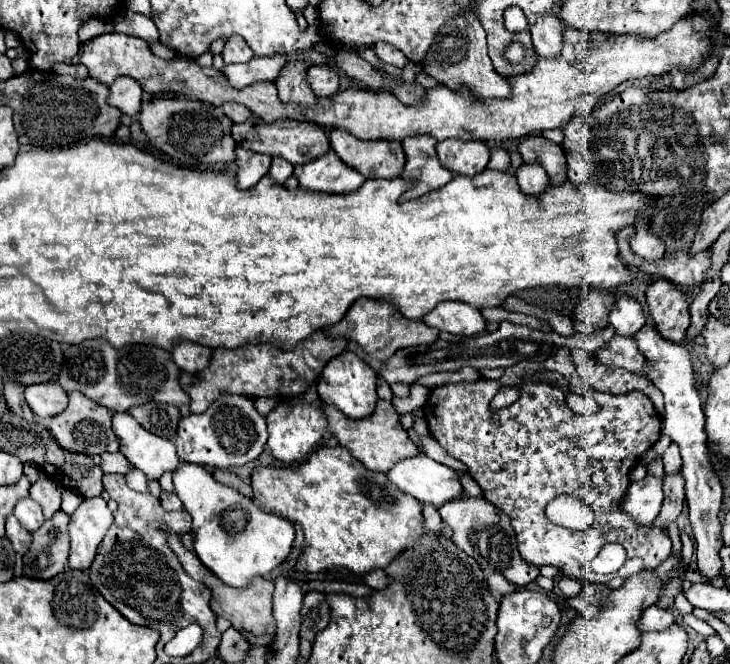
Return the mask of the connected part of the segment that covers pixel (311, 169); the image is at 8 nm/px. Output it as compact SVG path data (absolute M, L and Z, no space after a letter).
M333 150L307 164L295 166L295 176L299 180L299 186L329 194L349 194L365 182L363 174L351 170L341 158L337 158Z

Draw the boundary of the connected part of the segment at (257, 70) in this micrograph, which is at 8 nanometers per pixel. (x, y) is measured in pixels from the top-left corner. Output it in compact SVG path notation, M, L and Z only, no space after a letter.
M275 54L267 58L253 56L251 62L245 64L229 64L223 68L223 74L229 78L231 86L235 88L245 88L255 82L265 82L265 80L275 80L285 66L287 56Z

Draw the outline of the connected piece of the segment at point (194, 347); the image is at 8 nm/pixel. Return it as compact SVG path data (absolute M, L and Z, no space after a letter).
M181 342L179 346L175 346L175 350L171 352L173 362L189 374L199 374L207 368L207 364L211 362L213 350L207 346L199 346L193 342Z

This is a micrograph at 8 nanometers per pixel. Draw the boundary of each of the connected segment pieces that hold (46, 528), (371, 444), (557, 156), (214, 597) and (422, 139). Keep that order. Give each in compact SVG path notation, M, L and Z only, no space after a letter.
M59 510L53 518L45 520L37 532L33 532L31 548L23 556L23 574L27 578L49 580L65 568L69 558L67 524L69 516Z
M379 400L375 412L369 418L361 418L361 420L347 418L335 406L325 406L325 412L327 412L327 420L329 420L329 432L335 434L337 440L339 440L339 444L345 446L347 450L351 450L351 454L359 462L363 462L363 466L367 466L369 470L389 472L395 462L419 454L419 448L409 438L407 430L401 426L397 410L387 400Z
M527 136L519 144L519 152L525 162L543 162L552 185L567 180L566 156L559 144L553 144L543 136Z
M163 526L165 534L167 534L167 544L171 546L171 550L175 550L175 556L179 558L183 570L187 570L187 574L191 574L191 578L195 578L197 582L203 582L209 590L211 590L211 610L217 614L217 616L223 616L227 618L235 630L239 630L251 644L255 646L269 646L273 642L273 634L275 634L275 622L273 622L273 612L271 612L271 606L273 606L273 582L259 576L259 578L253 578L251 580L251 586L245 586L245 588L231 588L227 584L223 584L213 572L209 572L201 560L197 558L197 554L189 548L183 546L181 538L177 534L171 532L171 528Z
M419 136L419 138L405 138L403 140L403 150L407 156L405 170L401 178L413 180L415 188L407 190L401 200L411 200L419 198L431 190L443 188L453 174L441 166L437 152L435 152L437 140L431 136Z

